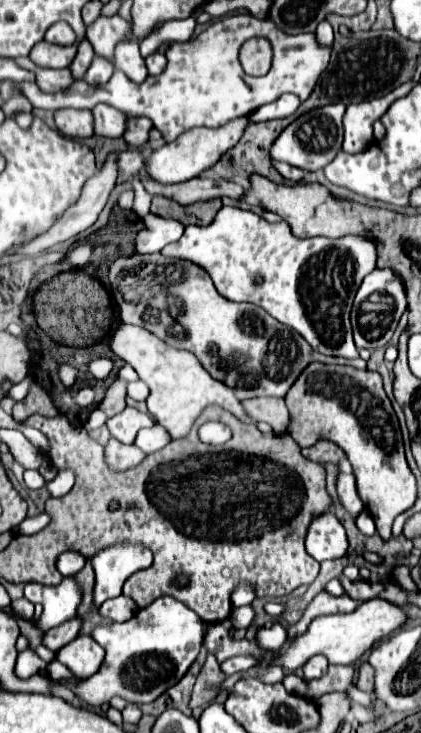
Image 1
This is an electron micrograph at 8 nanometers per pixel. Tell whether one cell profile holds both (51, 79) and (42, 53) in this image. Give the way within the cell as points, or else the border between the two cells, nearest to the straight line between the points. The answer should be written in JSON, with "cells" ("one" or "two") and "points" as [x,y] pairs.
{"cells":"two","points":[[29,57],[31,58],[31,60],[33,60],[33,62],[35,62],[35,64],[37,64],[37,66],[43,68],[63,69],[69,67]]}

